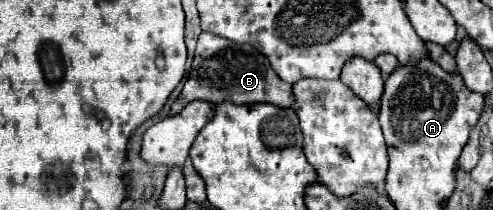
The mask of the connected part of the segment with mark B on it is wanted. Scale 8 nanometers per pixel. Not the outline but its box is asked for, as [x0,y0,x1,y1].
[170,32,294,116]

